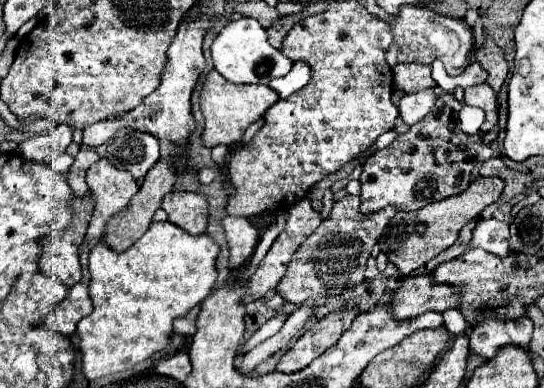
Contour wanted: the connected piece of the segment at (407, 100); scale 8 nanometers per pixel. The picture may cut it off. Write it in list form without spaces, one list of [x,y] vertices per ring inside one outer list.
[[[428,90],[428,92],[420,92],[420,94],[408,94],[400,100],[398,104],[398,112],[400,112],[400,118],[406,122],[406,124],[416,124],[420,122],[428,110],[432,108],[432,104],[436,102],[436,94],[434,90]]]

